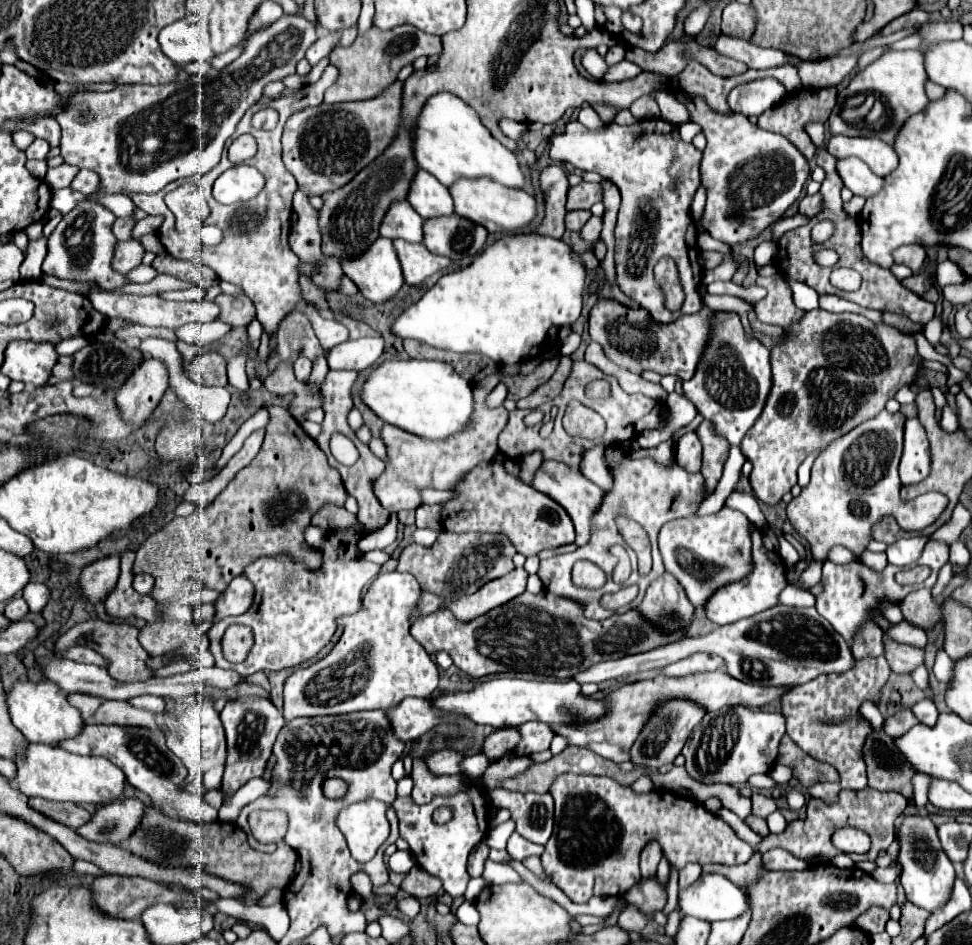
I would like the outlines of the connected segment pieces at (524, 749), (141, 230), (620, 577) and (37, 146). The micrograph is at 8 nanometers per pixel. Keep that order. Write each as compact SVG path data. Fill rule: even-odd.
M531 721L531 723L523 723L521 727L517 727L519 735L521 735L521 743L515 745L513 755L515 757L529 757L533 753L541 753L547 751L553 739L553 729L545 723L539 721Z
M159 215L157 217L145 217L145 219L137 221L137 225L133 229L133 239L139 239L145 233L155 233L161 227L161 223L163 223L163 219L159 219Z
M613 546L610 552L619 559L619 563L613 571L613 580L617 583L623 583L630 575L630 560L628 554L621 546Z
M35 139L29 147L27 147L27 151L25 151L25 155L27 155L27 159L45 159L47 157L47 153L49 153L49 143L45 141L45 139Z

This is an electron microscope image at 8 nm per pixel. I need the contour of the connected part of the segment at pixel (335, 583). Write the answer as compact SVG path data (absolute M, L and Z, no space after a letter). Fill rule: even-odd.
M333 531L323 547L323 565L317 571L307 569L303 563L293 563L291 557L261 557L245 569L247 579L255 585L253 605L247 613L239 617L229 617L215 623L207 637L211 641L211 653L215 665L221 669L231 669L241 675L251 675L255 671L279 671L285 667L295 667L311 657L315 657L333 637L335 619L339 615L349 615L361 611L361 595L367 585L377 577L379 565L363 561L363 553L357 549L359 537L355 533ZM233 623L243 623L253 629L253 647L243 663L231 663L223 657L221 639L225 627Z

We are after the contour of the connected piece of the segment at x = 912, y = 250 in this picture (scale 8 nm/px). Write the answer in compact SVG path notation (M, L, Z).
M905 245L905 247L899 247L893 251L893 257L895 257L895 263L903 263L907 265L913 273L921 271L923 263L925 263L925 249L919 247L919 245Z

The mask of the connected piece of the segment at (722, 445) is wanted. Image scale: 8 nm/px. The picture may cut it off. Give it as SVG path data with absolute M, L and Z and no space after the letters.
M703 421L697 431L695 431L703 443L703 467L701 473L705 477L705 485L707 489L715 489L715 485L721 479L723 473L723 465L727 461L727 451L729 451L729 443L725 437L717 435L715 425L711 421Z

